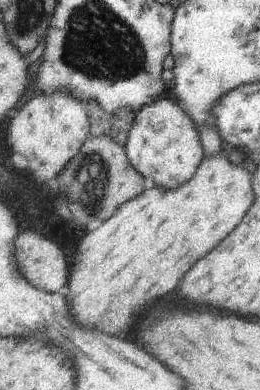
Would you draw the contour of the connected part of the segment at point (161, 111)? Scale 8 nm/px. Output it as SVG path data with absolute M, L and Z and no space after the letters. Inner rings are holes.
M156 99L152 104L141 108L135 115L135 121L128 131L125 153L132 168L144 178L152 178L156 187L163 189L177 189L188 182L196 172L198 165L204 158L203 146L199 132L190 116L181 109L174 99Z

